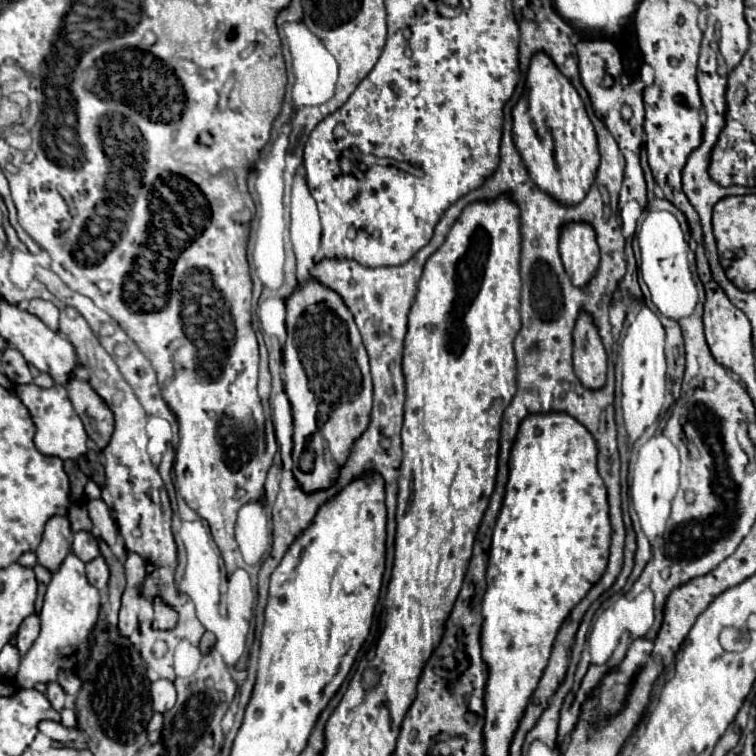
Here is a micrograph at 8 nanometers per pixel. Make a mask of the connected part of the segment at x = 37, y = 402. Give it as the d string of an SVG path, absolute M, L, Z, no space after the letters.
M23 384L23 386L17 386L15 392L21 398L21 402L29 408L31 418L37 426L35 446L41 454L57 456L61 460L79 460L81 456L89 452L87 432L83 428L83 422L77 416L75 408L71 406L67 390L61 384L55 384L53 388L39 388L37 384Z

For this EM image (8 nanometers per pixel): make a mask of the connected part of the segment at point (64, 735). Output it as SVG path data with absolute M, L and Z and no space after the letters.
M41 722L39 724L39 732L43 732L45 736L57 740L57 742L71 742L71 740L77 740L79 738L79 732L77 730L71 730L71 728L65 728L61 722Z

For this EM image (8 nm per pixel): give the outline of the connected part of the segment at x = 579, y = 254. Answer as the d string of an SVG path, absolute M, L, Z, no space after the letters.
M569 222L559 236L559 254L575 286L587 284L599 264L599 246L589 222Z

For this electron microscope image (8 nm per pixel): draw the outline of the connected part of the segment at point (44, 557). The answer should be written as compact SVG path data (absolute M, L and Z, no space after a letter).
M53 516L53 520L47 522L43 540L37 548L37 560L43 568L47 568L51 574L59 570L67 554L71 552L71 526L65 516Z

